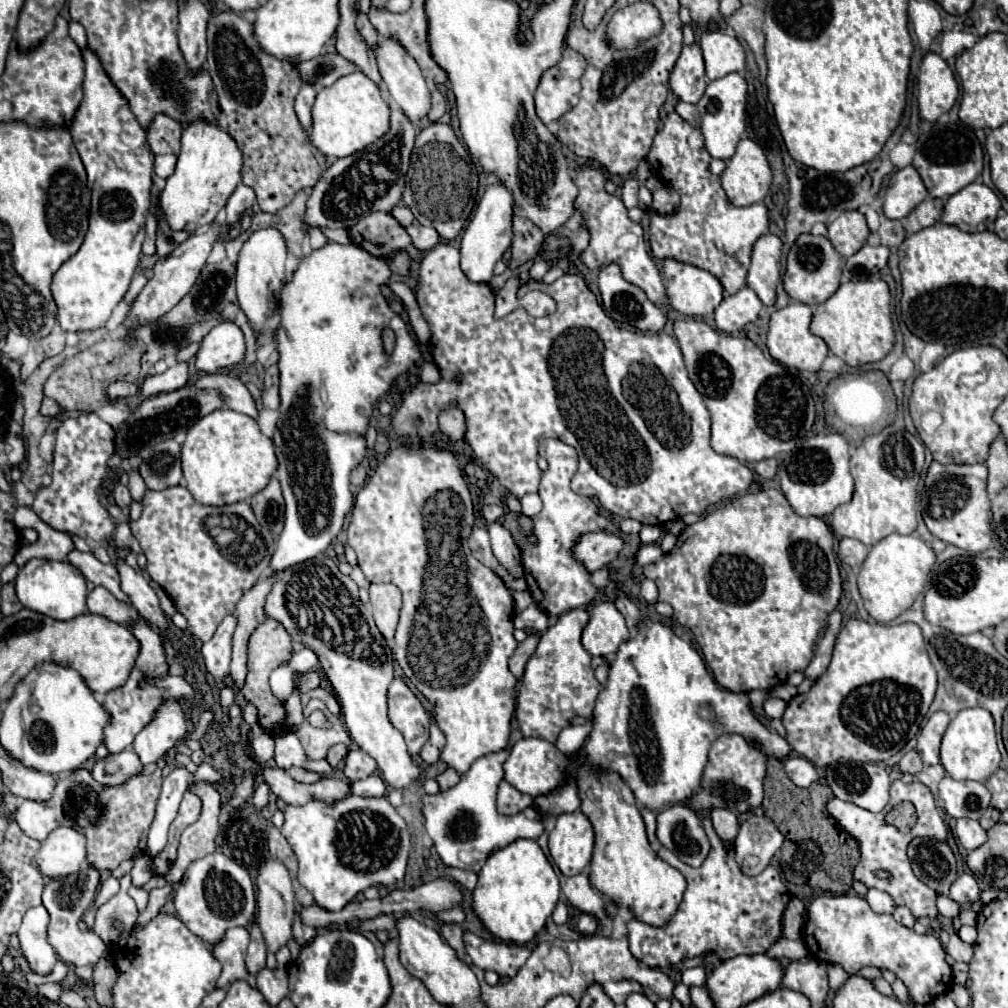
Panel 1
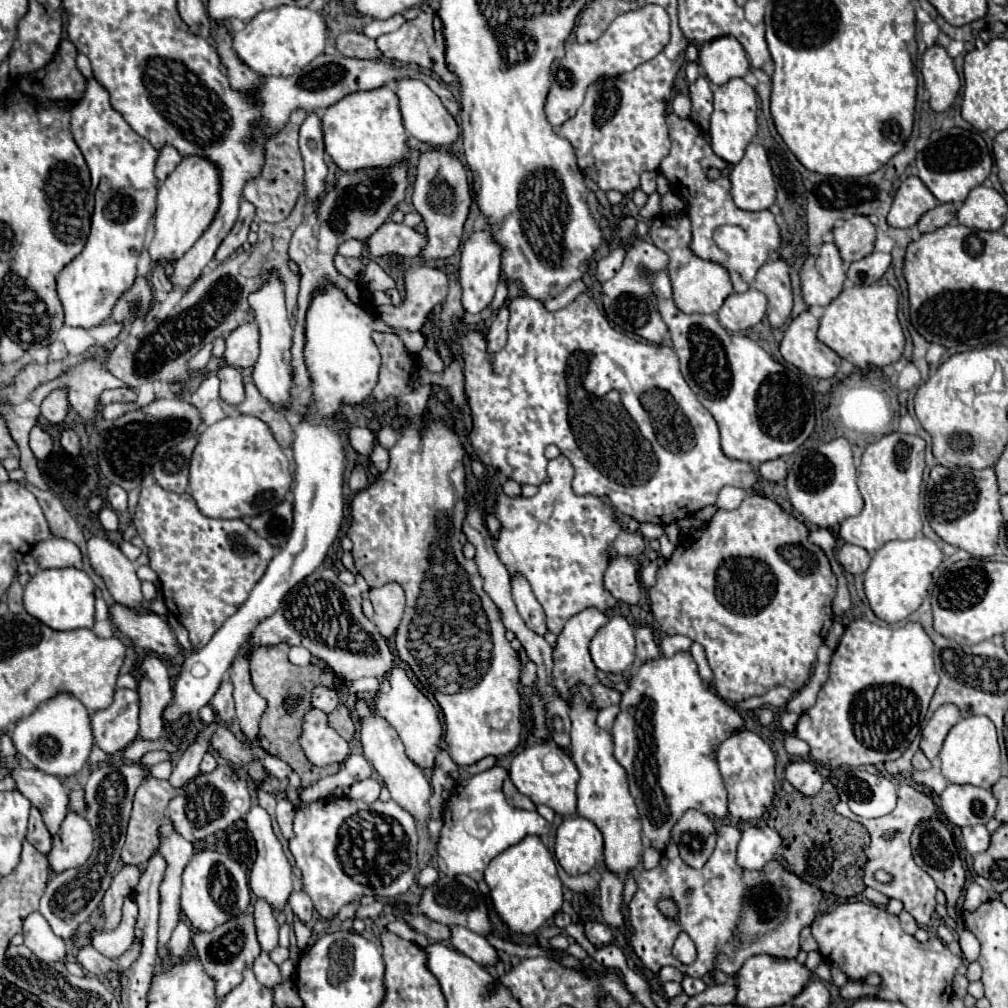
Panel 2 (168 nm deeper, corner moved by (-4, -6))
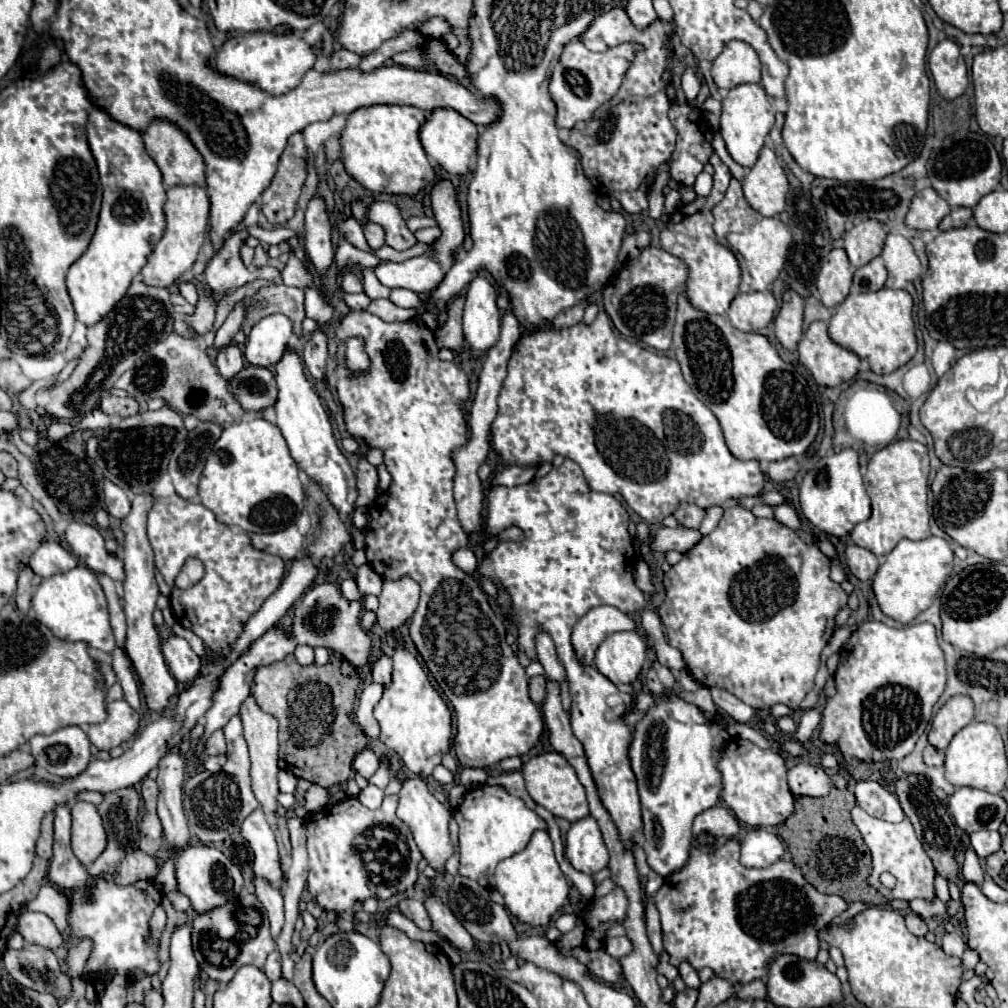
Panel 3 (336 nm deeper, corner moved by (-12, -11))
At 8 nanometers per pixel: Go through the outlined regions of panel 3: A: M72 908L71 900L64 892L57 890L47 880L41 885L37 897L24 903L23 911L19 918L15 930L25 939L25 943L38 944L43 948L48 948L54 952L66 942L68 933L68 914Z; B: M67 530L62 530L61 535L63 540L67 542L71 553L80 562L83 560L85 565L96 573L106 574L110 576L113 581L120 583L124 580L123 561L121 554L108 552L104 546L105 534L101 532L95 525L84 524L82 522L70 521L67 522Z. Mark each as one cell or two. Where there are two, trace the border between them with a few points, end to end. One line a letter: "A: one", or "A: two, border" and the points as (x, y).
A: two, border (23, 910), (41, 911), (65, 936)
B: one

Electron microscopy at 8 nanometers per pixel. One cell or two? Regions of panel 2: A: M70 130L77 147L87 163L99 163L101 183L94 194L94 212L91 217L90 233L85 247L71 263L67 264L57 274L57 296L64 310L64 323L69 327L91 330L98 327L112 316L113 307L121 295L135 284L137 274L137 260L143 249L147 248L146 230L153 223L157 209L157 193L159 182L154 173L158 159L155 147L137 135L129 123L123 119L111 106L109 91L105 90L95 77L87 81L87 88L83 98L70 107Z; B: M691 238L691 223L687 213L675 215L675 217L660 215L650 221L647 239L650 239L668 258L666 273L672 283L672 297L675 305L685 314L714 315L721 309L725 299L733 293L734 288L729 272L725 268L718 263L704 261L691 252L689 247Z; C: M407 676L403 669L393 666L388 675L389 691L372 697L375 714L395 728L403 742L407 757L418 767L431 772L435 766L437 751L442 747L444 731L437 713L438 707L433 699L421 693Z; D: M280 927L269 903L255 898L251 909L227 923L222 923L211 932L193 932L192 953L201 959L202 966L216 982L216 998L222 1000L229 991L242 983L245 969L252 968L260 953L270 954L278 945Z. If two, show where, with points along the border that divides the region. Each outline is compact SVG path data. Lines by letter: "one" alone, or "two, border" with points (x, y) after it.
A: one
B: one
C: one
D: two, border (251, 909), (256, 940), (262, 951)

